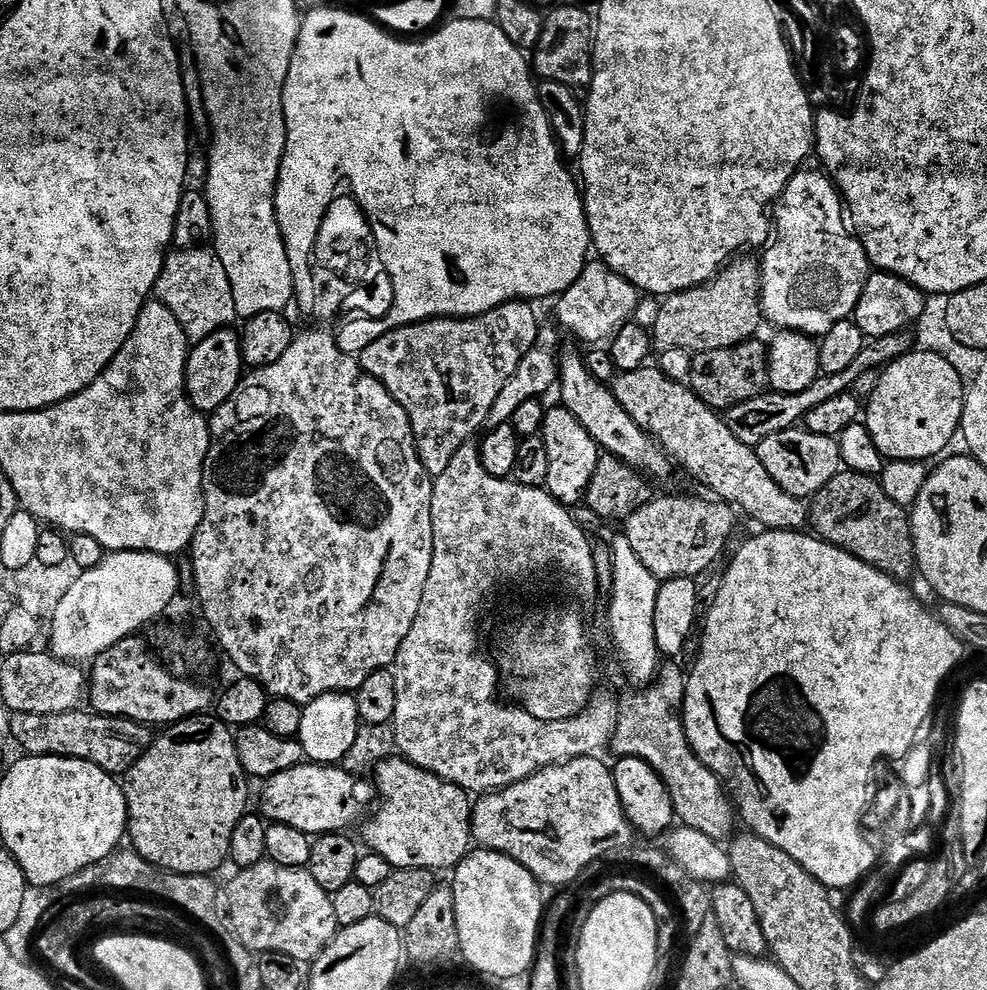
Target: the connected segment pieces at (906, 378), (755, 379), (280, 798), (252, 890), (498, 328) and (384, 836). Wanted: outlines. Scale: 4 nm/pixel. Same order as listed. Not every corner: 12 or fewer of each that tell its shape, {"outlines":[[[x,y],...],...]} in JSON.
{"outlines":[[[913,350],[866,400],[889,460],[936,458],[961,431],[965,377]],[[769,345],[692,357],[686,384],[715,410],[769,391]],[[303,762],[265,779],[265,821],[313,838],[359,825],[373,785]],[[264,859],[222,888],[253,954],[311,962],[336,937],[307,868]],[[535,307],[387,332],[361,366],[440,476],[537,347]],[[396,754],[377,764],[367,847],[393,869],[452,870],[469,793]]]}

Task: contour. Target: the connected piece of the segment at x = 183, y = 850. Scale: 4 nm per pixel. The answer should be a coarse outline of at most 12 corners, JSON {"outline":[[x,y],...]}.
{"outline":[[179,720],[122,776],[158,868],[229,859],[250,780],[233,729]]}

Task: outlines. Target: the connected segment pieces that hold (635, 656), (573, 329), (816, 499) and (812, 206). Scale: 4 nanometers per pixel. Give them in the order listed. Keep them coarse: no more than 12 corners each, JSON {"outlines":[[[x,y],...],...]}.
{"outlines":[[[625,535],[610,541],[608,628],[625,674],[647,686],[661,581]],[[592,258],[555,301],[556,320],[588,346],[635,317],[641,293]],[[842,470],[811,497],[819,539],[901,582],[917,575],[909,509]],[[831,176],[774,205],[760,311],[823,338],[870,275]]]}

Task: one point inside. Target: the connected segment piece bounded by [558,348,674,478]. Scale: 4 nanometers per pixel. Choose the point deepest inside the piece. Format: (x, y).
(590, 400)

